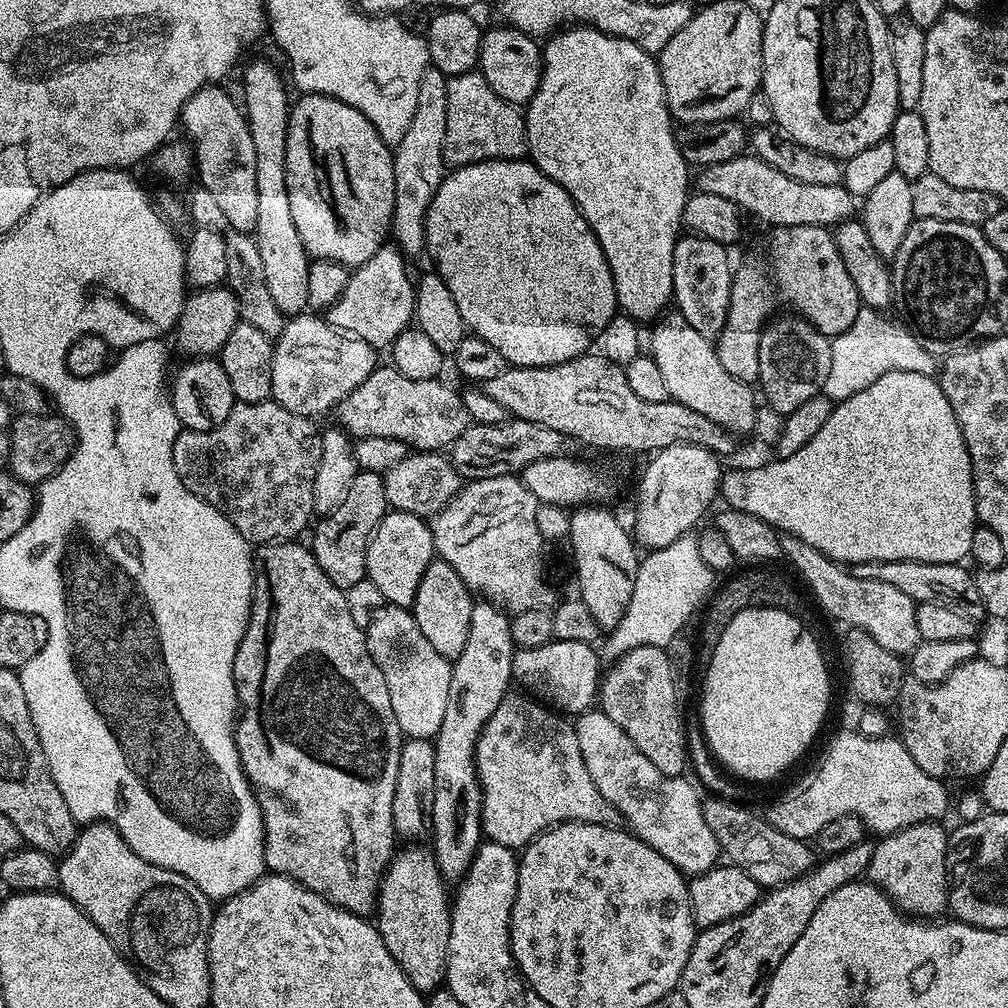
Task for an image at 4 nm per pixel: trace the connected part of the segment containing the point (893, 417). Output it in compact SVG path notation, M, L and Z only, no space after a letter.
M913 372L882 374L882 378L866 386L866 390L858 390L858 394L839 401L833 407L830 418L826 418L826 426L822 426L822 430L818 430L818 434L814 434L814 438L810 438L810 442L806 442L806 446L802 446L798 454L790 454L790 458L772 458L769 464L764 464L761 468L740 468L737 472L725 471L720 481L719 495L722 500L724 496L723 503L727 507L737 508L746 514L754 514L754 518L765 520L771 528L790 536L797 536L802 542L814 546L814 550L830 557L841 566L887 560L959 564L969 555L971 539L974 538L974 532L978 527L972 463L968 447L962 438L962 430L958 426L958 418L946 394L942 394L939 379Z

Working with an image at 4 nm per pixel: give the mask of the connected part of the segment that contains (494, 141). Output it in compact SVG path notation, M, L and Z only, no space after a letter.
M479 70L447 77L446 128L442 142L445 165L477 164L483 160L518 160L527 153L524 119L519 107L494 94Z

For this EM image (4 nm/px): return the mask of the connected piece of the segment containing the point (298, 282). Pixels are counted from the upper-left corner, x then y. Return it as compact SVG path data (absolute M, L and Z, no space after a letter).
M256 60L244 68L244 100L242 111L248 121L250 138L254 142L256 155L256 190L258 196L258 216L254 229L254 239L261 254L265 286L274 298L274 306L285 314L300 314L308 308L306 298L306 274L310 257L294 230L294 218L290 218L290 198L286 194L286 134L288 133L288 113L290 99L276 68L264 60Z

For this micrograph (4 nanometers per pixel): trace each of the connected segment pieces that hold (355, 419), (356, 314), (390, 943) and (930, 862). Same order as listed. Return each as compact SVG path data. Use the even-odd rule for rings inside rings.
M377 366L366 378L366 382L359 384L346 398L342 398L334 409L335 423L356 440L366 438L392 438L407 445L417 452L434 452L447 449L466 430L470 423L468 411L464 405L464 397L458 391L447 388L443 379L415 380L406 378L406 374L398 374L398 370L391 366Z
M395 246L380 248L365 264L349 275L346 288L336 304L326 309L326 319L335 328L362 338L377 350L387 349L413 323L416 310L416 289L404 265L405 253Z
M427 847L403 848L393 855L380 881L378 927L382 942L386 942L386 950L390 950L394 962L402 966L402 974L410 978L410 982L420 993L431 994L445 983L448 974L448 943L452 925L450 892L444 889L446 881L440 874L440 867L436 865L435 855Z
M940 822L915 824L883 837L872 849L866 876L901 912L913 918L940 918L948 908L948 838Z

